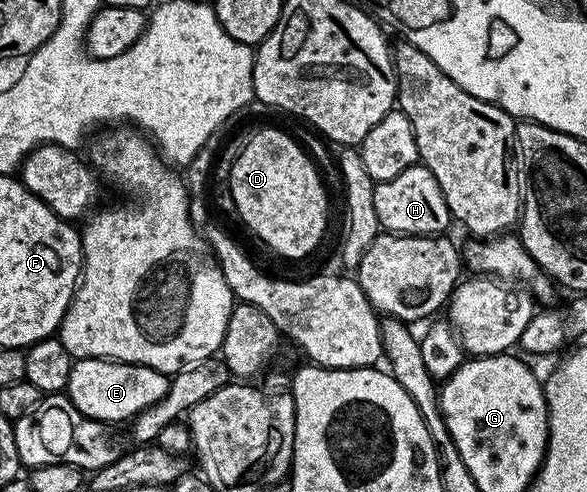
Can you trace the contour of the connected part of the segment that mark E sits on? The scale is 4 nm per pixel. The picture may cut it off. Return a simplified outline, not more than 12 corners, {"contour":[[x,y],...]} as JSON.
{"contour":[[76,359],[65,394],[119,425],[161,401],[168,376],[113,359]]}

